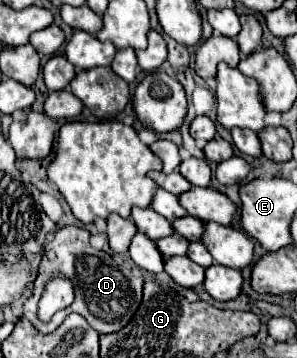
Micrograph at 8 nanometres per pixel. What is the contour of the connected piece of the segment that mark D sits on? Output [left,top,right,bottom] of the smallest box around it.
[24,227,144,335]

